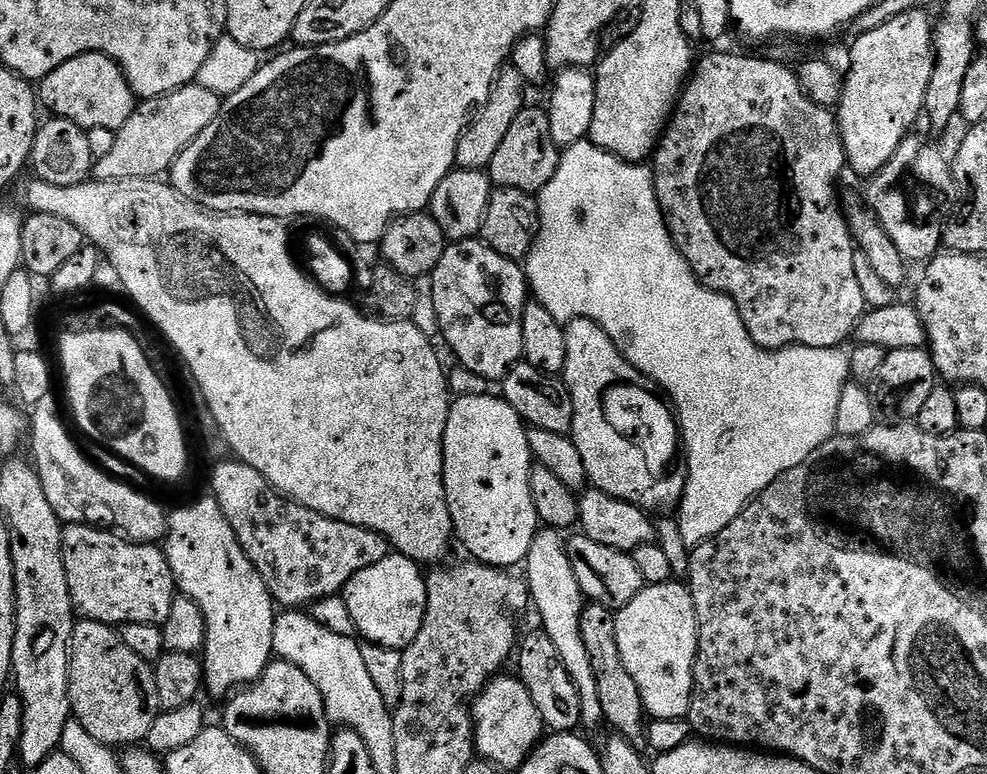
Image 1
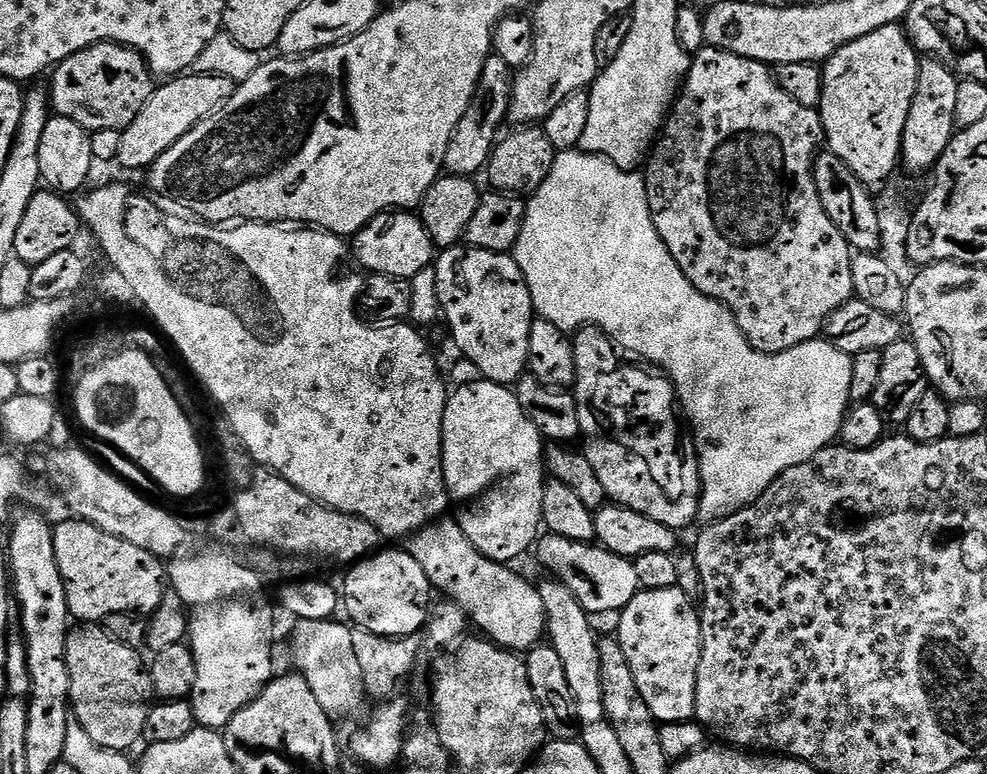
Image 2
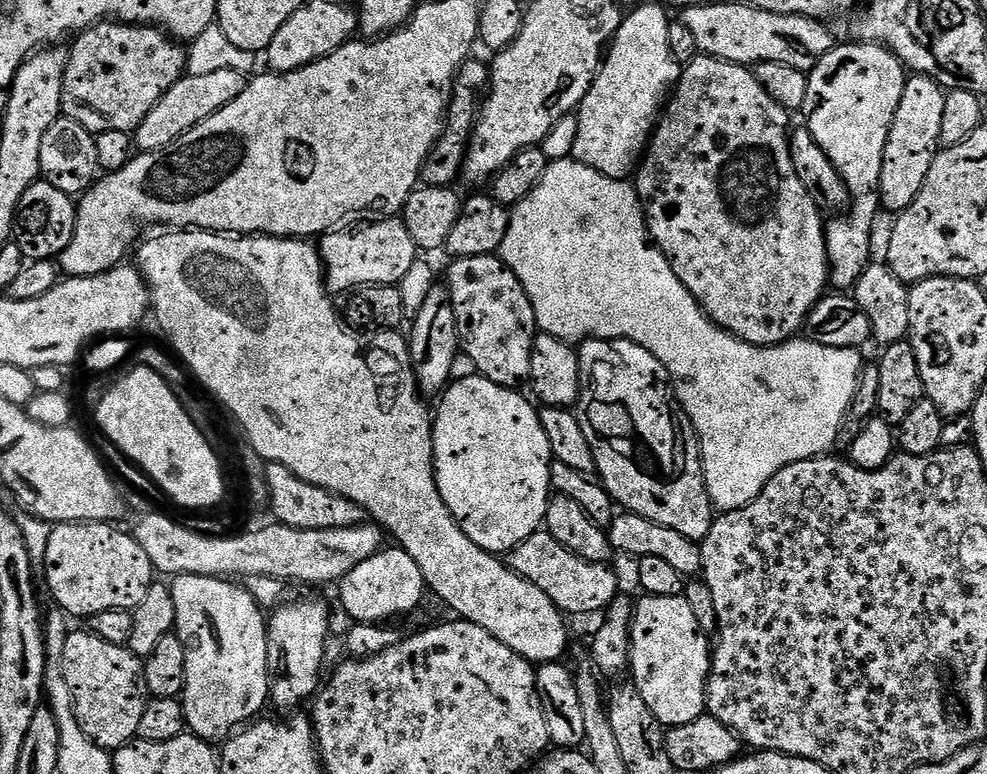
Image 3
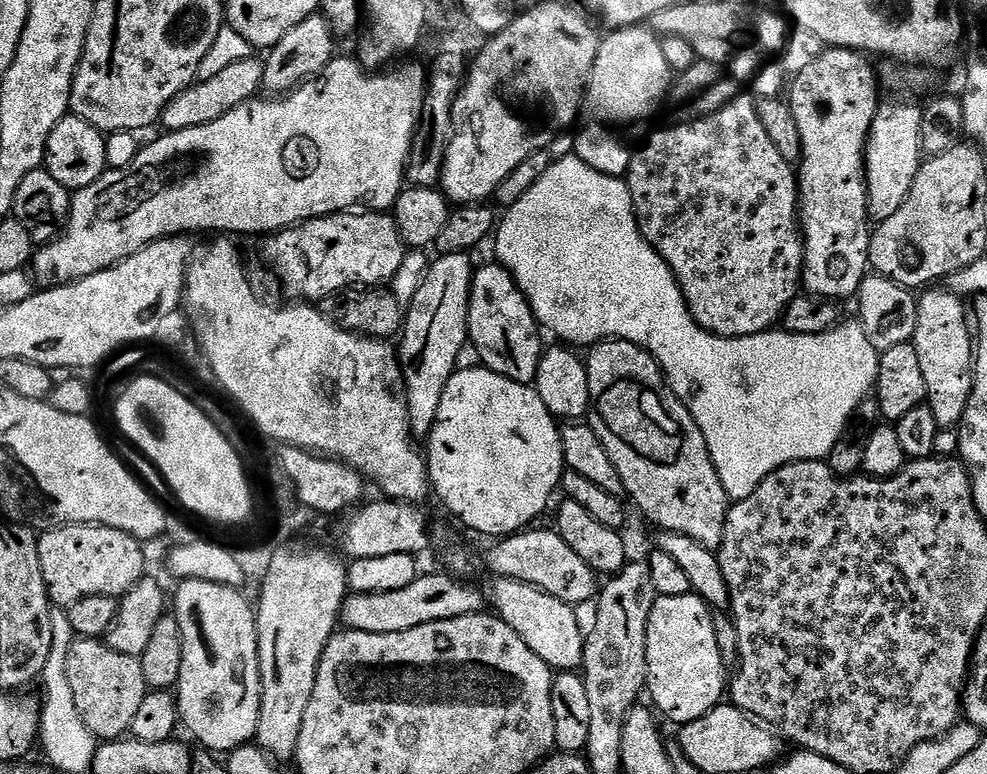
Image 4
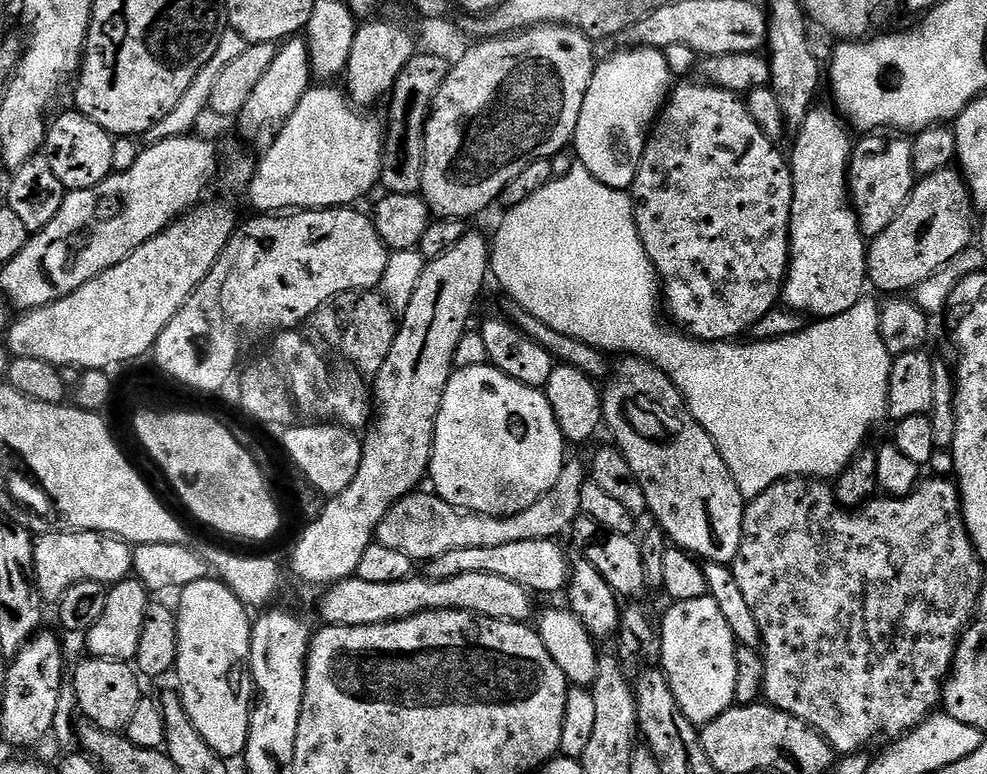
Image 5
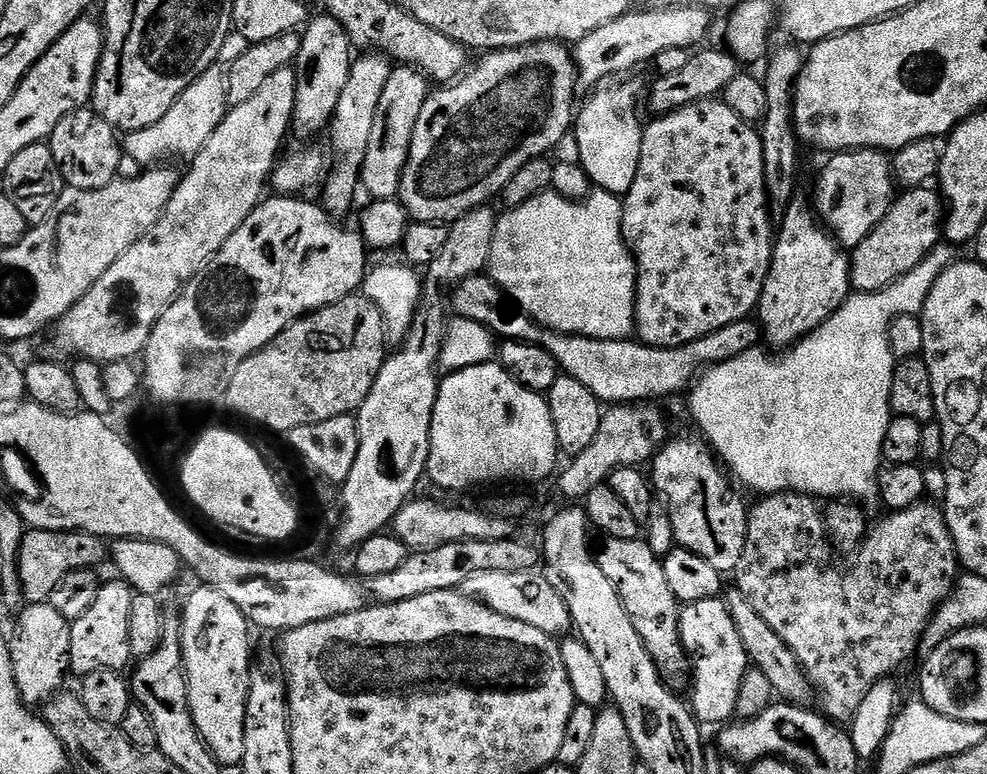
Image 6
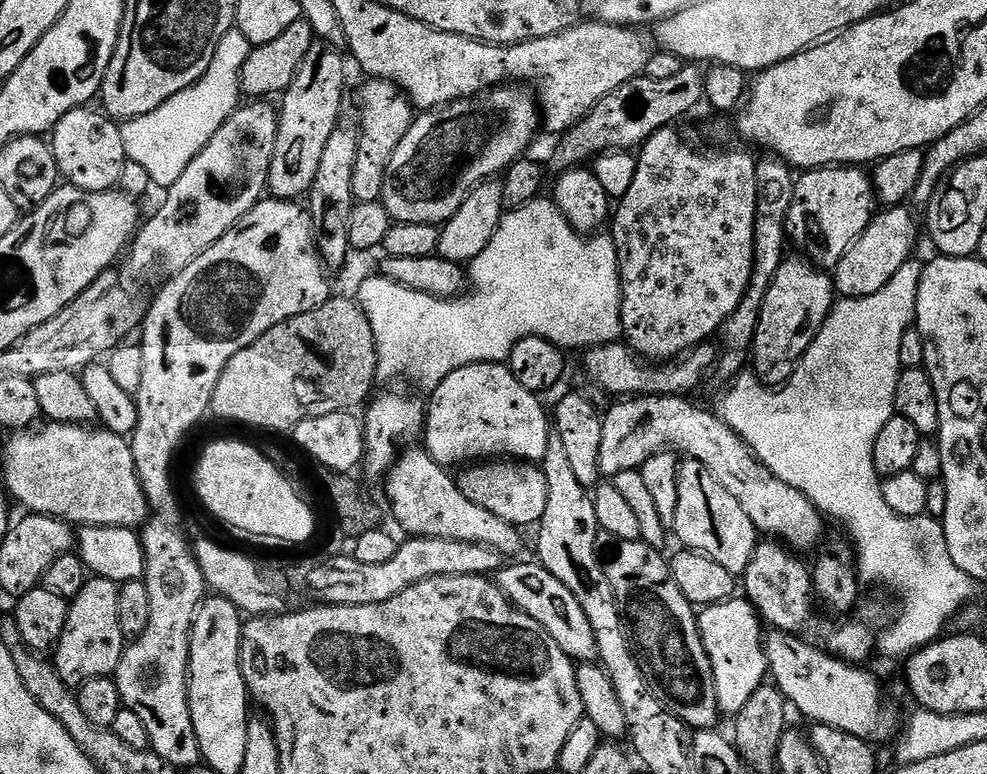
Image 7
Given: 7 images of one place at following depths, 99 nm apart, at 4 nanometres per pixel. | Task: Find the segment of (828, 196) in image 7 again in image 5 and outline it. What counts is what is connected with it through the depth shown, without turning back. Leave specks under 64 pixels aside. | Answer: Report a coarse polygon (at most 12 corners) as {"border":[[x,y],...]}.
{"border":[[868,134],[848,164],[860,232],[898,218],[918,179],[912,140]]}

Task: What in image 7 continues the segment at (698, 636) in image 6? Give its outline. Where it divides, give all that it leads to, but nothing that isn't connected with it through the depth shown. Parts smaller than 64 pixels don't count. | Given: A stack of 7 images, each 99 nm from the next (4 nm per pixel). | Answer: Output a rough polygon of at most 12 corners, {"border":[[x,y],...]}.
{"border":[[746,598],[699,609],[718,706],[736,717],[766,683],[762,621]]}

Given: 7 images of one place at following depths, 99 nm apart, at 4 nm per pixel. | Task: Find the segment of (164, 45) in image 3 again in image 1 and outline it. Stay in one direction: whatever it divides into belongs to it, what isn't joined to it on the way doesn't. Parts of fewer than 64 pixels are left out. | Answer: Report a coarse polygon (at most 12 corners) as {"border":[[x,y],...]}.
{"border":[[105,52],[38,84],[51,115],[116,132],[138,97]]}

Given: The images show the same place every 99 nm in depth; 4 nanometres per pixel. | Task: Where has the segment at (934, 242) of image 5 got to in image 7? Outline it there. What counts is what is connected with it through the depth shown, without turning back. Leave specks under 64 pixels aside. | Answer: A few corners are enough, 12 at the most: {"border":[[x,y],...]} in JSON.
{"border":[[888,206],[842,254],[834,287],[878,294],[913,259],[908,206]]}

